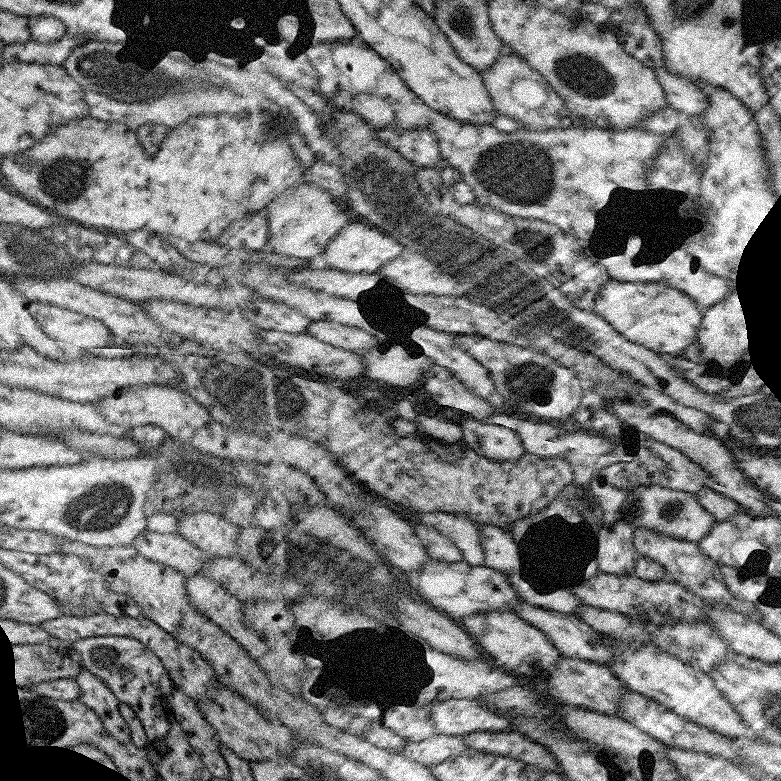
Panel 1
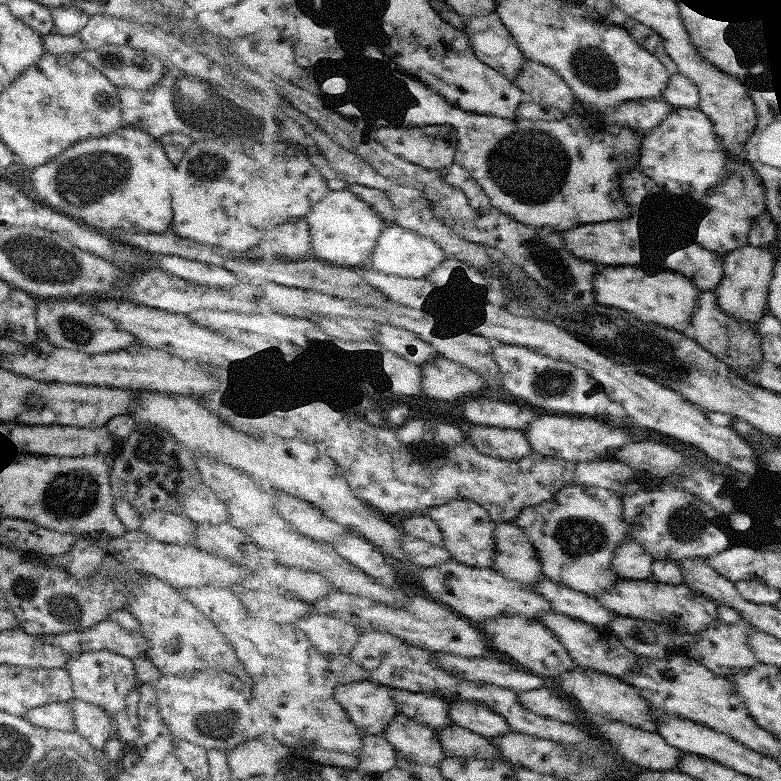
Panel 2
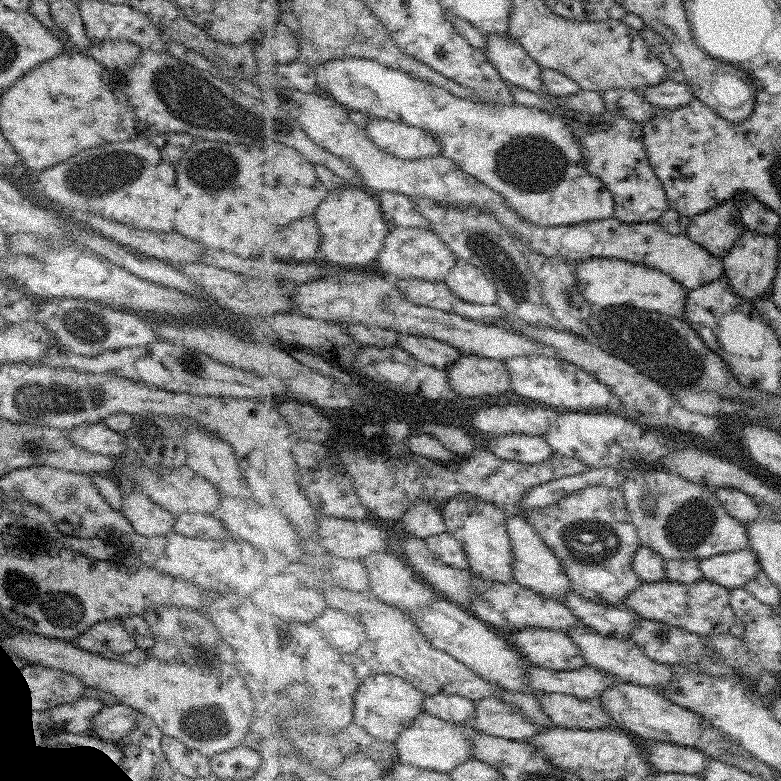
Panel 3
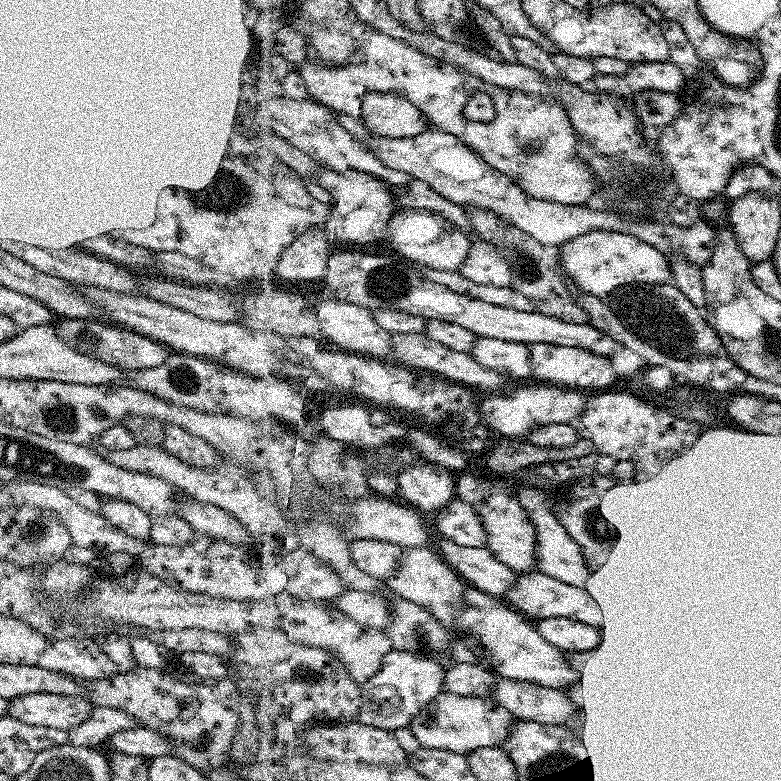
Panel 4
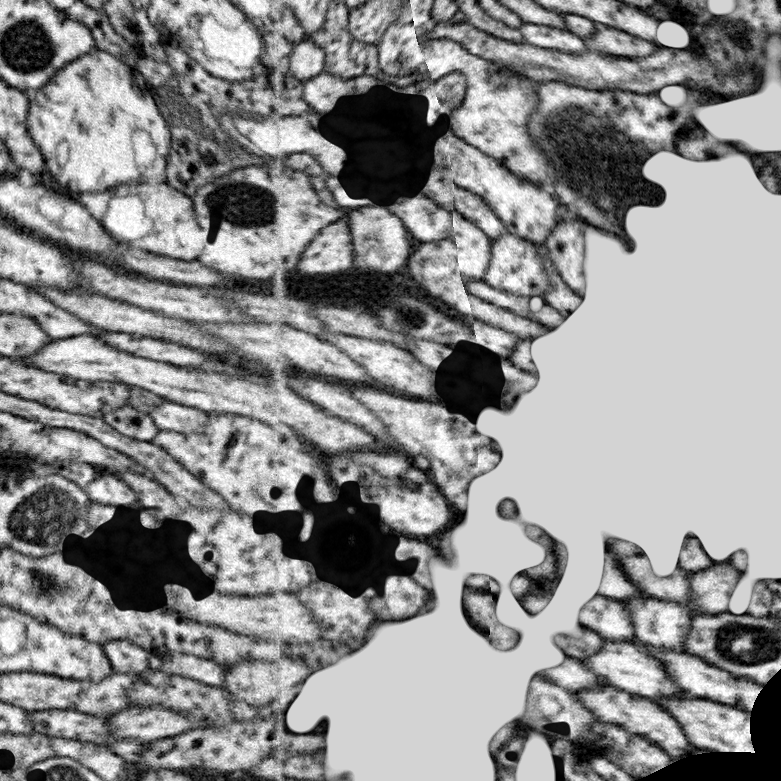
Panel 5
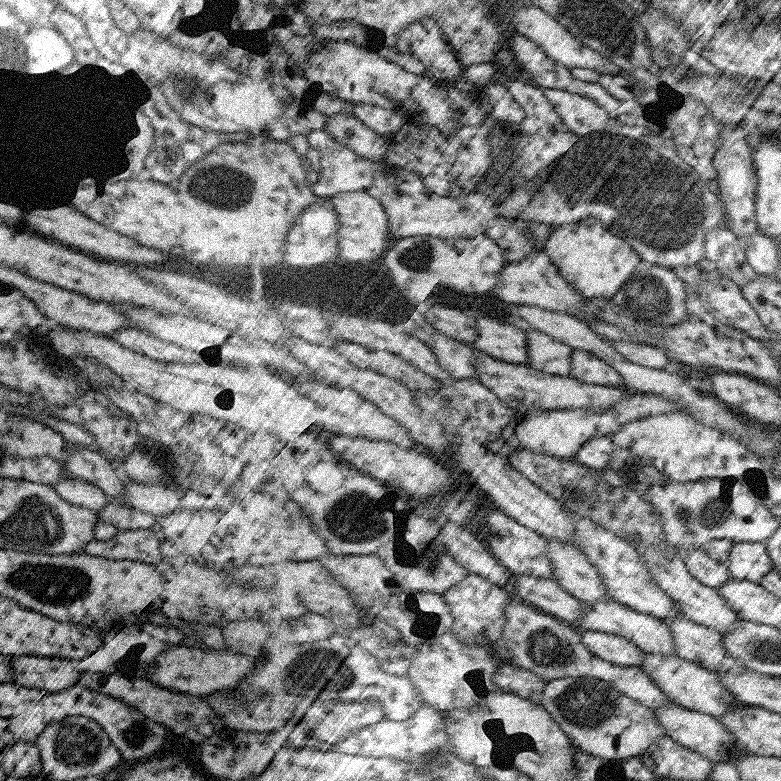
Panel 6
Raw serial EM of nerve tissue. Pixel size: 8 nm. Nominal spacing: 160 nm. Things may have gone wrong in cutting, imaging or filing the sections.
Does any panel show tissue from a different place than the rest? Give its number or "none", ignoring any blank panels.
none

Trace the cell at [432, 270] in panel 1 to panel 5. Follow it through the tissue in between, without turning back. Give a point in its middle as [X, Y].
[517, 266]

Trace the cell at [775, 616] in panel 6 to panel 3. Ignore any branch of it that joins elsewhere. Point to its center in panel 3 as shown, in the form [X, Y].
[704, 609]

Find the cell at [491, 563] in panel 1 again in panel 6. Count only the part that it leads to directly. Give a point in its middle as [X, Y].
[628, 578]

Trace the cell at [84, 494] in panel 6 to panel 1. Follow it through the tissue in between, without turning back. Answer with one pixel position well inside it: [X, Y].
[209, 532]

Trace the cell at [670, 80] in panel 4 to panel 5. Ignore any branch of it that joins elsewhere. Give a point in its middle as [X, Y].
[612, 42]

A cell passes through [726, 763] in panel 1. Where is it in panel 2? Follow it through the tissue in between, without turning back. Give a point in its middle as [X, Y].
[705, 769]

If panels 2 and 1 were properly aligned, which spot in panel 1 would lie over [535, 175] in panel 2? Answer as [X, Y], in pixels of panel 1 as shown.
[524, 178]

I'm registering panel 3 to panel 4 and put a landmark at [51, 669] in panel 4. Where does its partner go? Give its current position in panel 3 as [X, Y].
[53, 650]

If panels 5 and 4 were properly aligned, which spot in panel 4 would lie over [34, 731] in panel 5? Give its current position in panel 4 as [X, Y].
[38, 720]

